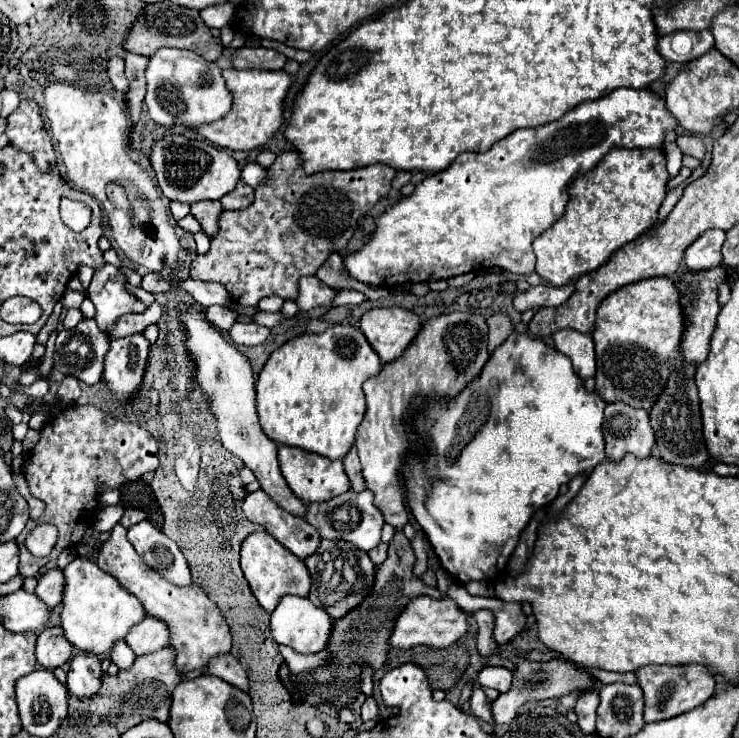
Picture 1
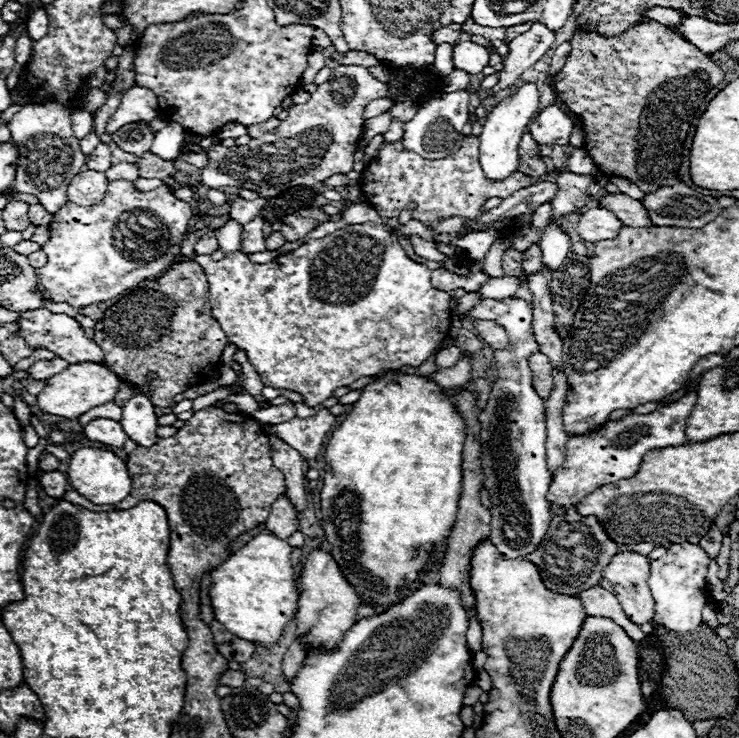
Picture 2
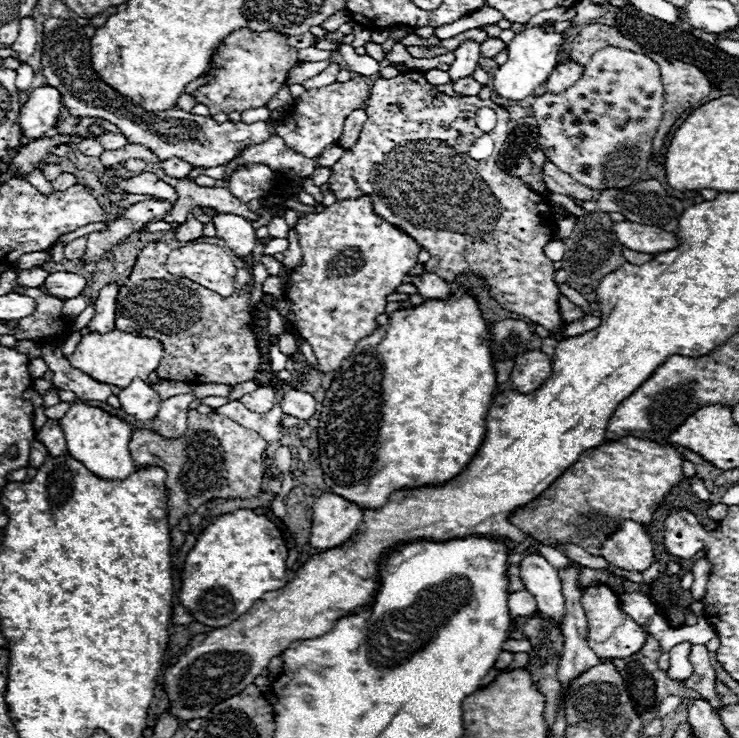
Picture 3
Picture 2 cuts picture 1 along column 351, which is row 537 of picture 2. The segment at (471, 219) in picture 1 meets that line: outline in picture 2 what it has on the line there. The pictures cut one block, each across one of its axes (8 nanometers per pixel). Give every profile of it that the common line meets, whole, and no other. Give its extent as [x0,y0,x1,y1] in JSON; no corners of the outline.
[210,530,298,648]

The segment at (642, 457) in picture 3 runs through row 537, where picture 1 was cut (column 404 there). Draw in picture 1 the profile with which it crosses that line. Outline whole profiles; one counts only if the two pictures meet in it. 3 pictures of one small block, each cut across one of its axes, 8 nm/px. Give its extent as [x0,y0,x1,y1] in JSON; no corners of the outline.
[296,530,442,712]

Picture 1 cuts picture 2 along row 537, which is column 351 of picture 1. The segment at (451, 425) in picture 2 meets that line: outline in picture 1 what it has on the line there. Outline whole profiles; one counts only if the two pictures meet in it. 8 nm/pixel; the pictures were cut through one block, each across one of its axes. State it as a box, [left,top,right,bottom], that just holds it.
[256,324,382,460]

